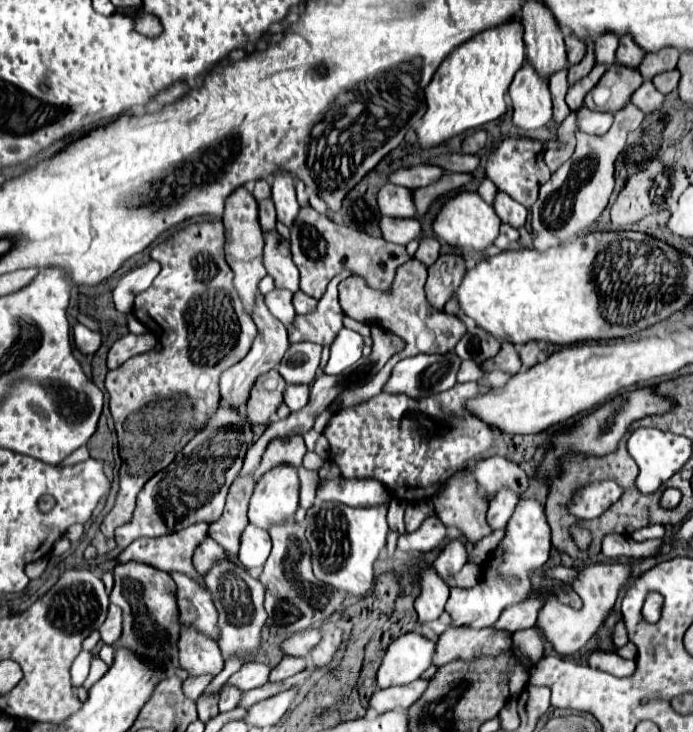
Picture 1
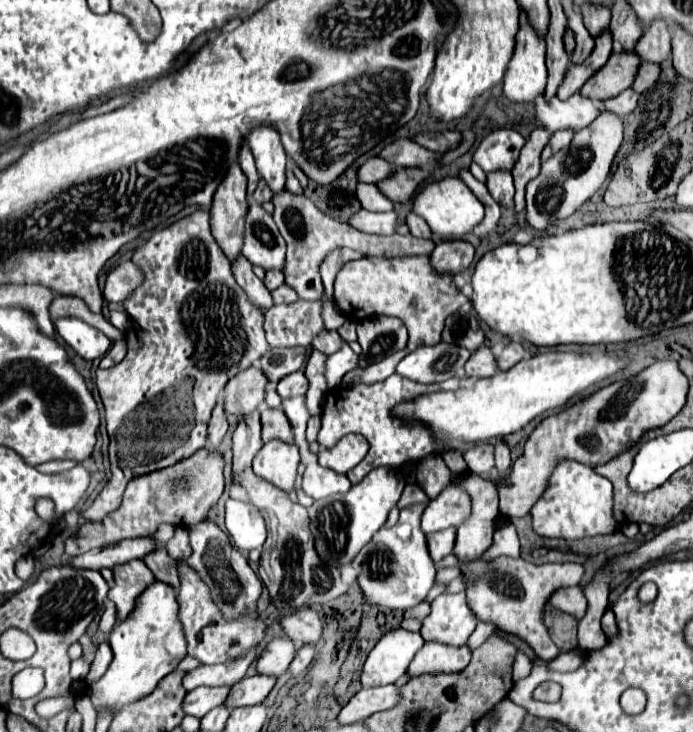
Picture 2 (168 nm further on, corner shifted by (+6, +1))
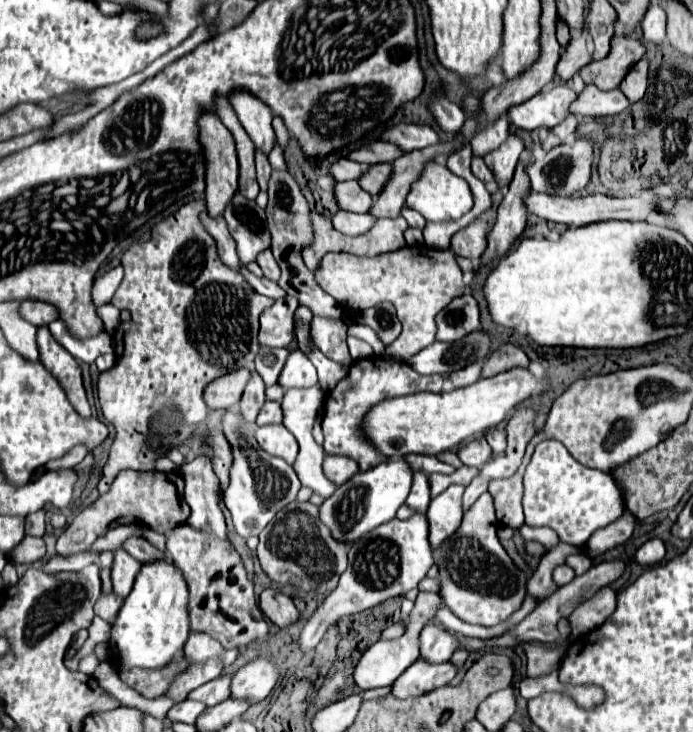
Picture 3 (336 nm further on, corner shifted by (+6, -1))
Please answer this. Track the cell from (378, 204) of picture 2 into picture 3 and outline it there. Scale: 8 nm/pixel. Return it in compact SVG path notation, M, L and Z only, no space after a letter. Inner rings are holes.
M355 180L337 182L335 184L335 200L341 210L349 210L349 212L367 212L373 202L373 198Z

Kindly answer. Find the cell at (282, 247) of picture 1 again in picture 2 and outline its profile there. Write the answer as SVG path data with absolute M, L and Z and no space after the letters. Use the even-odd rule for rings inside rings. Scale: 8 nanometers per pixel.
M251 204L245 220L245 244L243 256L263 270L285 268L285 240L279 234L273 218L259 206Z

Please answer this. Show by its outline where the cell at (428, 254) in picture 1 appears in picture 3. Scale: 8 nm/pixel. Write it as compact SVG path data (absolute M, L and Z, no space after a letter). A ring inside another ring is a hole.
M403 208L401 210L401 216L407 220L407 224L409 226L413 226L413 228L423 228L425 226L425 218L421 218L415 210L411 210L411 208Z

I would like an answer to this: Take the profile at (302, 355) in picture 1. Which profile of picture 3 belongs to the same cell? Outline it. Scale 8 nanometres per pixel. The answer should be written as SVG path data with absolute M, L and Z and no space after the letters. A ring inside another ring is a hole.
M261 348L255 358L255 370L261 374L265 386L273 386L287 360L287 348Z

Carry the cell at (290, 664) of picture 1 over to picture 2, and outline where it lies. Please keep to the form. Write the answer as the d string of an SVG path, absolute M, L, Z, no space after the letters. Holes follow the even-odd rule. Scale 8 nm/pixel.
M251 676L251 678L243 678L241 682L233 684L231 688L231 696L227 696L225 704L229 708L237 708L237 706L253 706L253 704L261 704L267 694L271 692L271 688L275 686L277 678L275 676Z

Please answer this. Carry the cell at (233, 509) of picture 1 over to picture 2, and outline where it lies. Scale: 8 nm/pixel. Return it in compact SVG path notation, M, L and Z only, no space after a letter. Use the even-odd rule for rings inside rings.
M251 412L245 416L243 422L239 422L235 434L233 434L233 474L239 474L247 468L251 468L255 454L261 450L261 424L259 424L259 412Z

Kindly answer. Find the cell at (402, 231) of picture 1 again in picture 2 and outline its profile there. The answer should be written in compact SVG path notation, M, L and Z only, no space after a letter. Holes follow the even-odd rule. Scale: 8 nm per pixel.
M361 210L355 220L351 220L353 228L359 228L365 234L395 234L397 230L397 214L395 212L367 212Z

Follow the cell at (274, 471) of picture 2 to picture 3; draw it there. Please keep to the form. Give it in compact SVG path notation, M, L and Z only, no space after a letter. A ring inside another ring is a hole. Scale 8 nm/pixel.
M281 424L257 428L257 442L259 446L263 446L263 450L287 460L289 464L293 464L297 458L295 436Z

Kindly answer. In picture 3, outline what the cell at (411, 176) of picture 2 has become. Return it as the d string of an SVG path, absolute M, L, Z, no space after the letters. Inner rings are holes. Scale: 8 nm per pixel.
M383 162L383 164L375 164L367 172L363 172L357 182L365 192L369 192L371 196L377 196L379 190L383 190L389 176L391 176L391 164Z

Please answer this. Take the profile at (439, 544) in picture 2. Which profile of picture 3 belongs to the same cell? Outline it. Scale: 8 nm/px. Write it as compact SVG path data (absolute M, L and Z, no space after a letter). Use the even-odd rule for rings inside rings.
M451 484L445 492L435 496L427 510L429 520L429 542L431 546L439 546L445 538L449 538L461 524L463 508L461 508L461 496L463 486Z

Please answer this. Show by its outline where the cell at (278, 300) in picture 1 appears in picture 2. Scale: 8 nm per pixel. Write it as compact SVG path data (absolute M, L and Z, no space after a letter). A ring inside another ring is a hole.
M267 272L267 276L265 276L263 282L265 282L265 286L267 286L269 292L273 292L273 290L277 290L281 284L285 284L281 272Z

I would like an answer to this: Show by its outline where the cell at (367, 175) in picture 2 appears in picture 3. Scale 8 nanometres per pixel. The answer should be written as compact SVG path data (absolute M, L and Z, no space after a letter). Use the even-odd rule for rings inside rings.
M341 158L341 160L337 160L337 162L333 162L329 166L329 174L337 182L341 182L341 180L357 180L359 174L363 174L363 170L367 170L367 166L363 166L359 162L351 162L347 158Z

